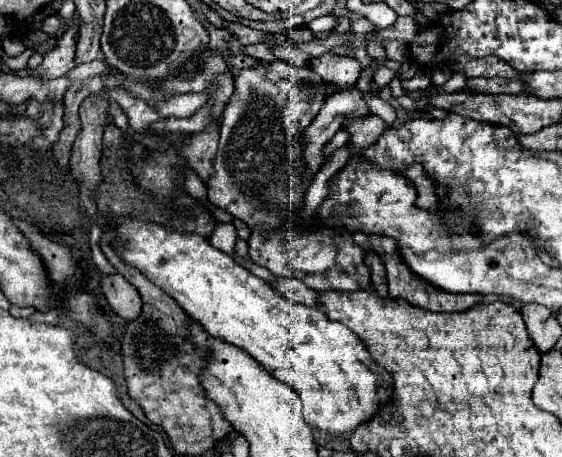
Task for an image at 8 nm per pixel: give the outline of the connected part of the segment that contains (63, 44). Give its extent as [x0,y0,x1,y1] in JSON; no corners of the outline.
[35,28,77,76]

